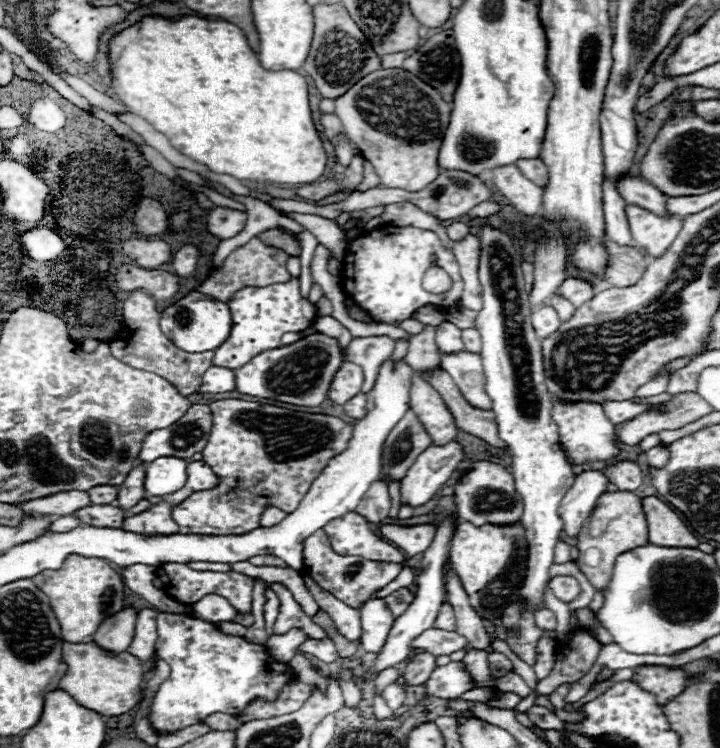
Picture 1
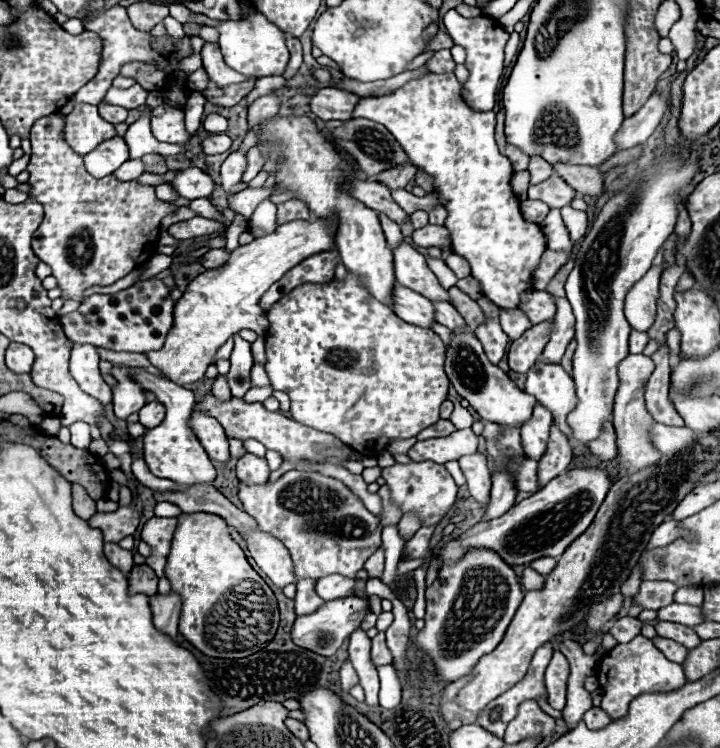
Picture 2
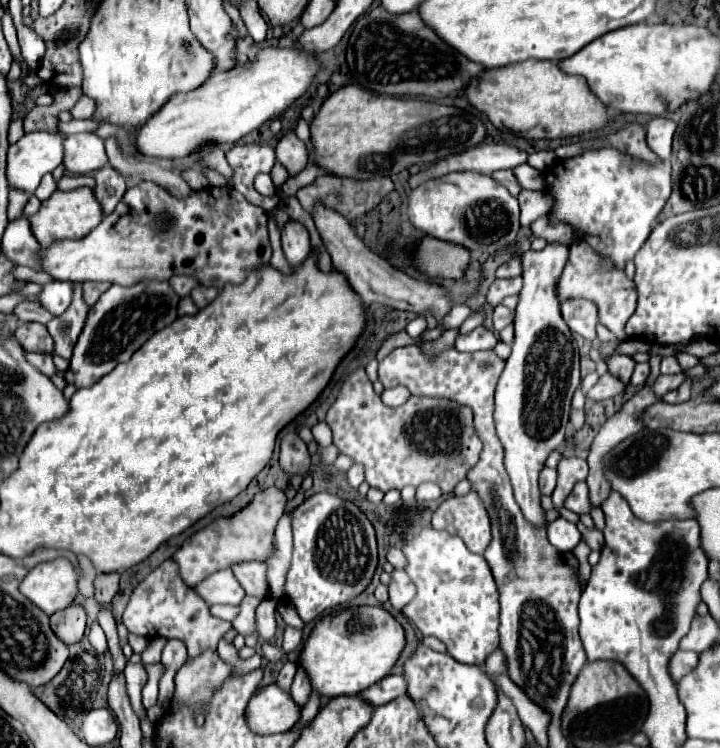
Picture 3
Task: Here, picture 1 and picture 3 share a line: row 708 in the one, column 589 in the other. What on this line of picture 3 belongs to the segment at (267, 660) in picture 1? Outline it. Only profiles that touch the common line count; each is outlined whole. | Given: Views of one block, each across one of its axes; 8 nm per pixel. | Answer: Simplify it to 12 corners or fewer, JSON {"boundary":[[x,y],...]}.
{"boundary":[[614,148],[546,174],[552,220],[624,268],[670,198],[670,162]]}

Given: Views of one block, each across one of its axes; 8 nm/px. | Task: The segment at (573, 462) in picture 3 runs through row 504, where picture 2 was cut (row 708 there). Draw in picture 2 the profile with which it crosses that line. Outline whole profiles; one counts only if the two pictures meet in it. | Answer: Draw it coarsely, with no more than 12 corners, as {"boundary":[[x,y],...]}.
{"boundary":[[560,650],[546,668],[548,702],[566,706],[568,660]]}

